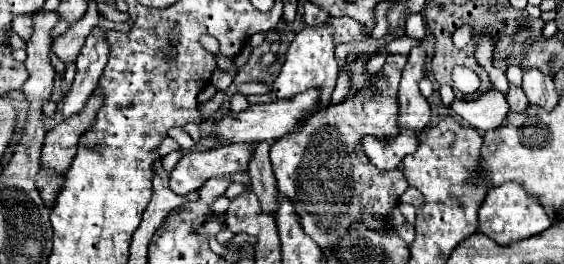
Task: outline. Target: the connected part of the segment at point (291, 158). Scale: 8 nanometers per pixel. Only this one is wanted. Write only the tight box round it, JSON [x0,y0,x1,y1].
[271,54,409,248]

